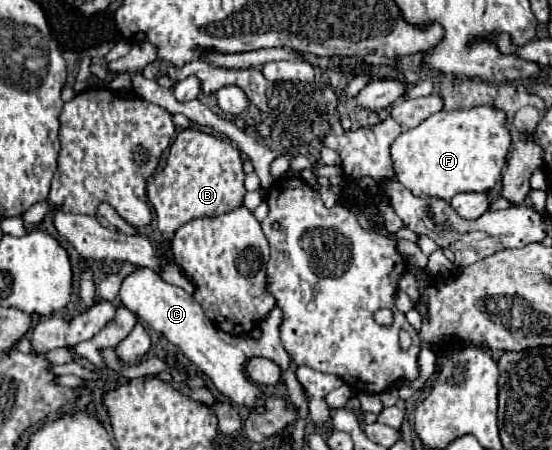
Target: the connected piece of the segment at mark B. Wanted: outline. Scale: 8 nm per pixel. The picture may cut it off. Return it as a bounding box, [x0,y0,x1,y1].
[147,128,247,240]

